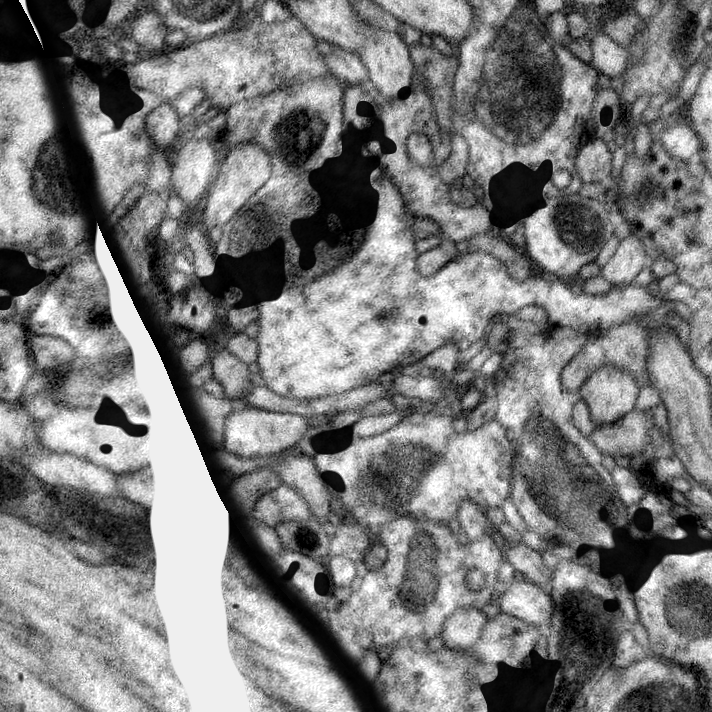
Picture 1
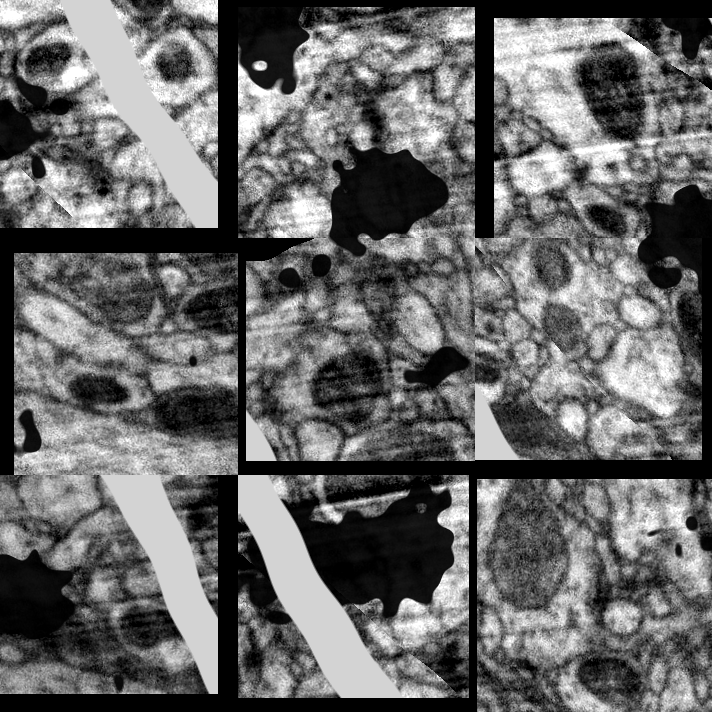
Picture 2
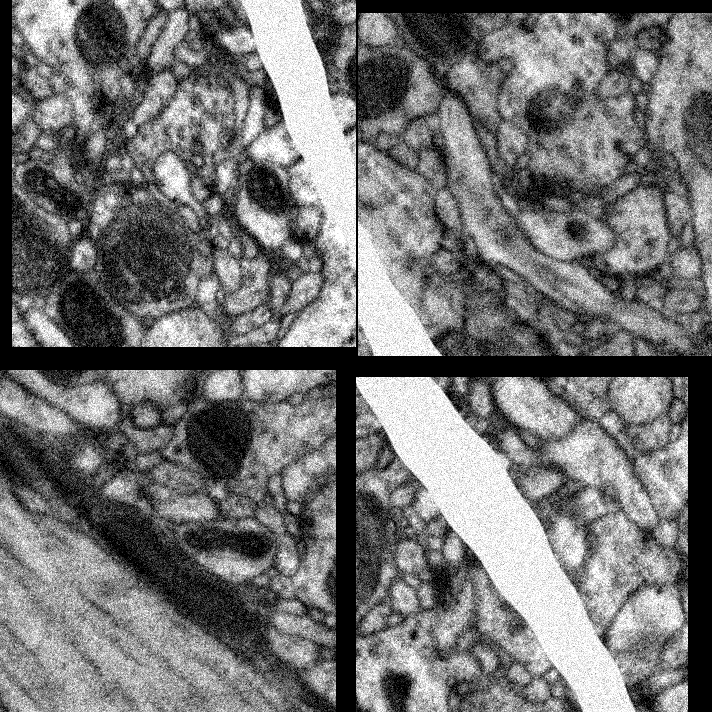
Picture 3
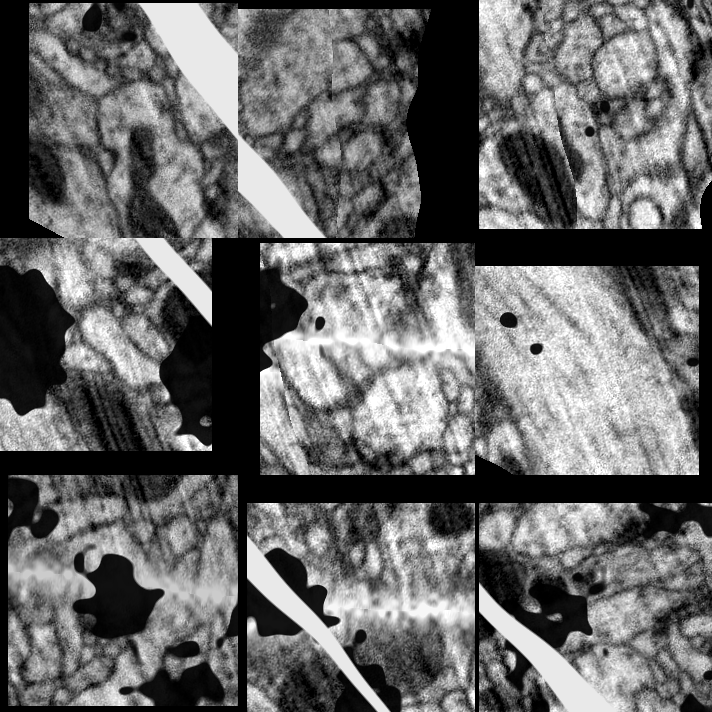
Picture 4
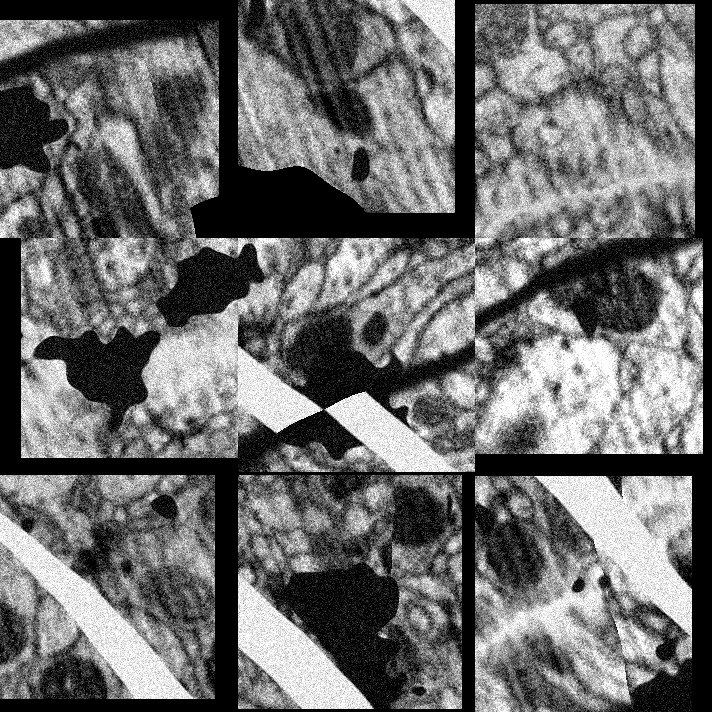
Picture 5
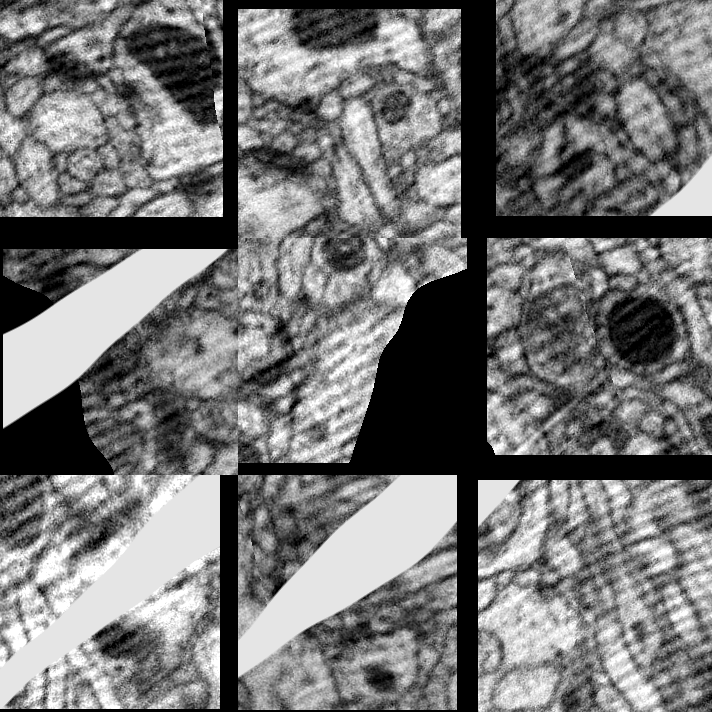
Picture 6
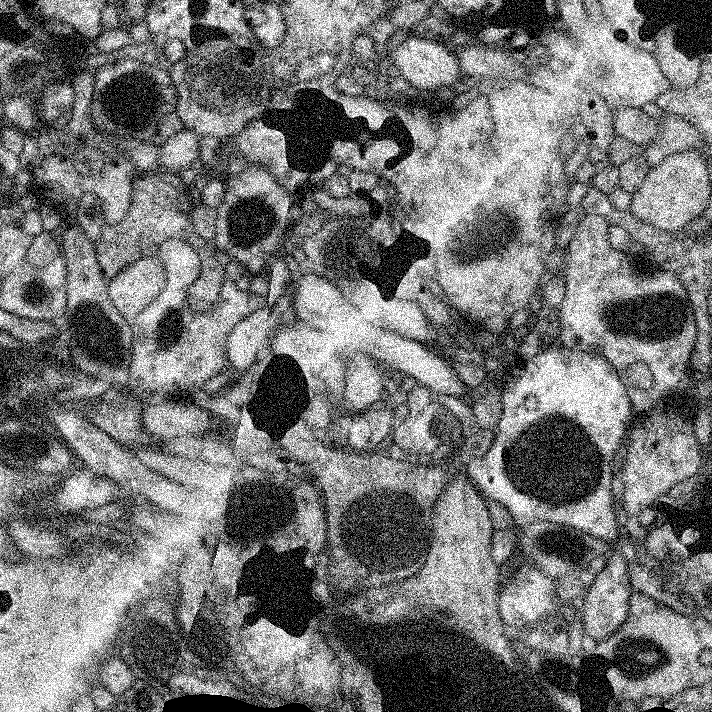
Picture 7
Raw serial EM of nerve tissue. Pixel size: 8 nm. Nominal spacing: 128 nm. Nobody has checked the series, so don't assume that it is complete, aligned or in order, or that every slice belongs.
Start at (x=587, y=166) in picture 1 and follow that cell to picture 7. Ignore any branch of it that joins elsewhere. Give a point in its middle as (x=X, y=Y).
(x=632, y=79)

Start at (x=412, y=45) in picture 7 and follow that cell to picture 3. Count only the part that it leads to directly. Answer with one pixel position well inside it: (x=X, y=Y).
(x=566, y=237)

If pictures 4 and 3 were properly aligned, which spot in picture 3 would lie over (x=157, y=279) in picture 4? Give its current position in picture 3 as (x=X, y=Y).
(x=166, y=417)

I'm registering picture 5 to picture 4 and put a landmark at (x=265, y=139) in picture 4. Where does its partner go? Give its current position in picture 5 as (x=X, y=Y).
(x=137, y=499)

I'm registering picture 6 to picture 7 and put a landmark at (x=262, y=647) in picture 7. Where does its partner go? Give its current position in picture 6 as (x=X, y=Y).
(x=174, y=482)

